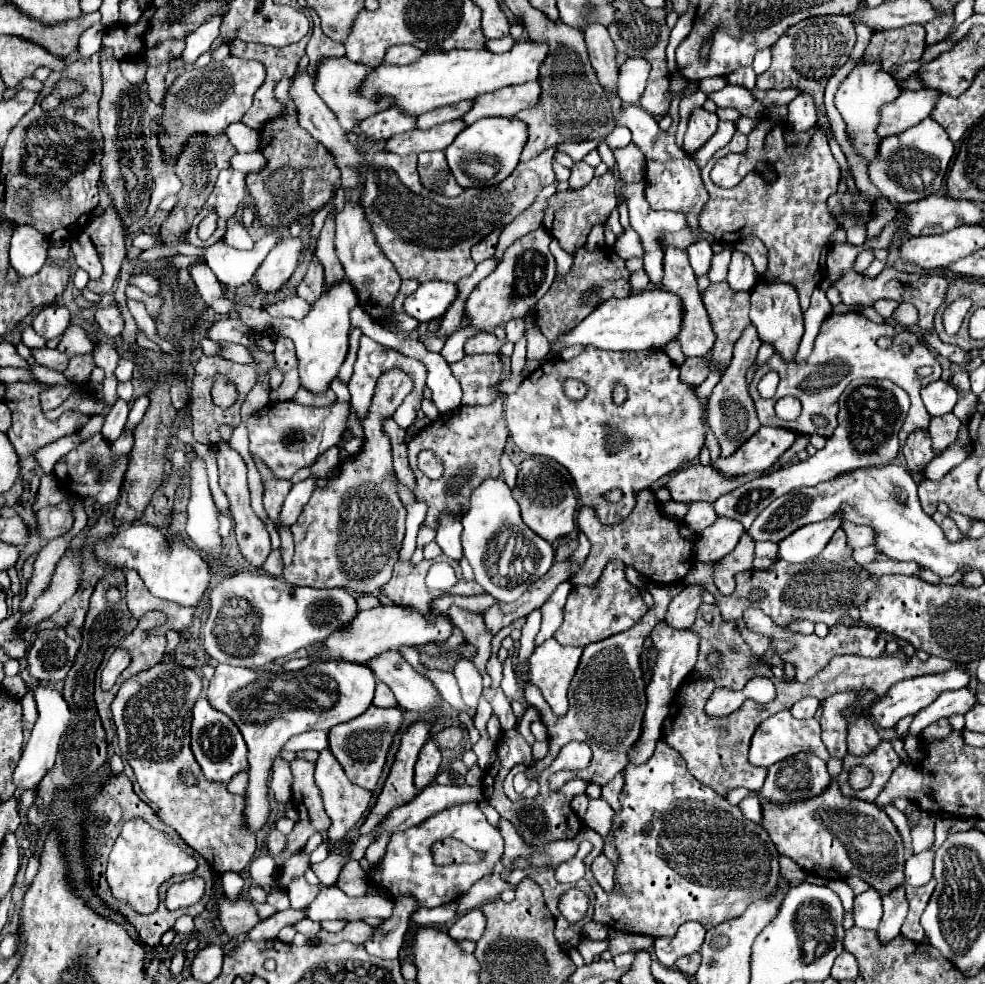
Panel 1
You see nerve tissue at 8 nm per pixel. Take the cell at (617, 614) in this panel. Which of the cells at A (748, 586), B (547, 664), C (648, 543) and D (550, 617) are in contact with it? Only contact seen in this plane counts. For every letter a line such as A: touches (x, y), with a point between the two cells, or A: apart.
A: apart
B: touches (566, 645)
C: touches (601, 574)
D: touches (563, 612)

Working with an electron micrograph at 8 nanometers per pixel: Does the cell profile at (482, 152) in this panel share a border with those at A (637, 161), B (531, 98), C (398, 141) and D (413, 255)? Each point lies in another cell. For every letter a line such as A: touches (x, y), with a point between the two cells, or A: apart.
A: apart
B: touches (489, 117)
C: touches (455, 137)
D: touches (494, 184)

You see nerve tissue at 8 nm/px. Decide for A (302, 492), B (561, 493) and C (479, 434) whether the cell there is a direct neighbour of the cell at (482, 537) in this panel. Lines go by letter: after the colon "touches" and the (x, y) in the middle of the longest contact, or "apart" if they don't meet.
A: apart
B: touches (524, 522)
C: touches (475, 489)

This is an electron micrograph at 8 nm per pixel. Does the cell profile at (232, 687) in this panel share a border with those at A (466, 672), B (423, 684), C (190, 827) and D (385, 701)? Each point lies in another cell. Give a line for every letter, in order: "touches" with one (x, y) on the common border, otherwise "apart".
A: apart
B: touches (372, 671)
C: touches (244, 816)
D: touches (374, 692)

